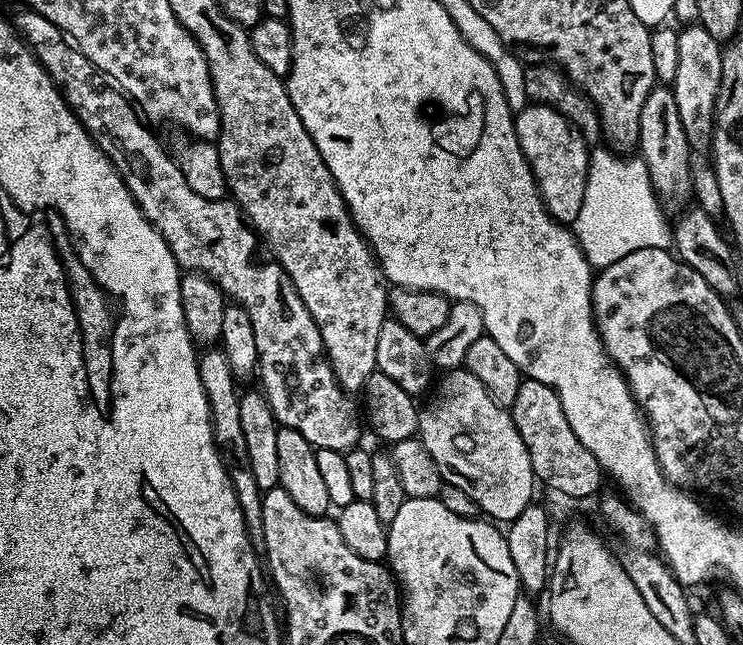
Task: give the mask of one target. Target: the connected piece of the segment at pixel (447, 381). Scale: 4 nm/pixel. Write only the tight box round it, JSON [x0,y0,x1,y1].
[418,368,534,522]

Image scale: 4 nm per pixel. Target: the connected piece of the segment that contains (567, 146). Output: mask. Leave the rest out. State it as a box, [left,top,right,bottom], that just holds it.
[514,103,589,225]

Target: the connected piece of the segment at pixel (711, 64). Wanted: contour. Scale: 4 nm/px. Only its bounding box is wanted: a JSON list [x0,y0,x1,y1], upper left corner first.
[670,24,724,150]

